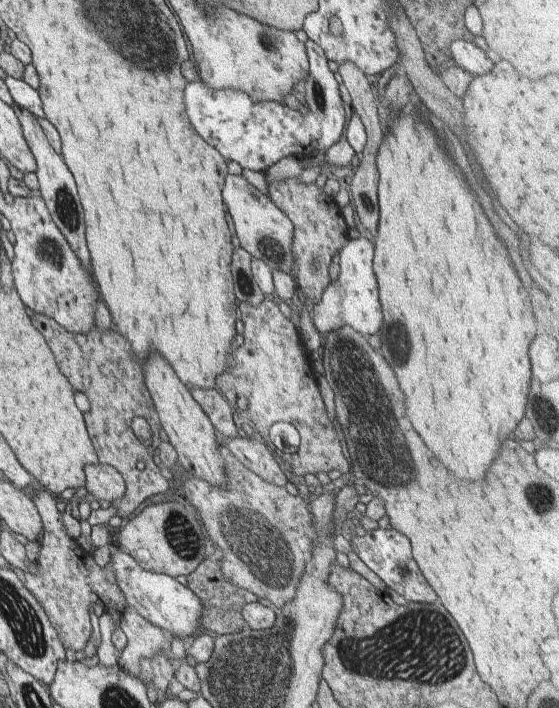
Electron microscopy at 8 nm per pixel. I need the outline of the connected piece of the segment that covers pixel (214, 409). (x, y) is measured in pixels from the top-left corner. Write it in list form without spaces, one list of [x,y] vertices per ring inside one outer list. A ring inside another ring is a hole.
[[[200,387],[190,388],[194,400],[202,407],[202,410],[208,415],[210,422],[218,432],[218,436],[225,440],[236,437],[236,424],[232,417],[233,408],[217,388],[205,389]]]

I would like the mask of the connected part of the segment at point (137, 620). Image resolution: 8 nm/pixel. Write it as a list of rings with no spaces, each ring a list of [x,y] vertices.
[[[135,611],[122,615],[121,628],[127,636],[127,646],[121,652],[119,665],[127,673],[137,675],[141,660],[168,654],[166,646],[171,644],[172,636]]]

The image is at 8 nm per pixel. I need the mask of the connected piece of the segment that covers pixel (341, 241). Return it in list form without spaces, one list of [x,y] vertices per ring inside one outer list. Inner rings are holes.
[[[289,178],[267,182],[268,196],[280,210],[292,221],[294,263],[290,270],[299,291],[314,306],[319,303],[326,287],[331,283],[328,270],[334,255],[349,241],[348,226],[342,215],[342,209],[330,195],[316,183],[298,182]]]

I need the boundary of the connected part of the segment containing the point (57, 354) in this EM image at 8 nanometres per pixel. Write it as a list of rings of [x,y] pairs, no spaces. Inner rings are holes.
[[[37,312],[30,314],[30,321],[44,335],[60,372],[70,380],[75,391],[84,392],[89,398],[91,410],[84,413],[85,425],[99,462],[113,466],[124,477],[125,495],[112,505],[118,509],[117,515],[125,520],[127,516],[136,512],[136,508],[144,500],[170,490],[170,484],[174,484],[175,480],[172,475],[158,468],[152,456],[152,452],[161,441],[159,432],[162,426],[151,394],[145,385],[142,361],[136,357],[122,335],[116,334],[114,338],[112,330],[102,332],[95,326],[86,335],[74,334],[62,328],[54,318]],[[134,416],[142,416],[147,420],[148,428],[152,430],[151,447],[144,446],[144,442],[140,442],[132,431]],[[138,460],[144,461],[144,470],[136,467]]]

